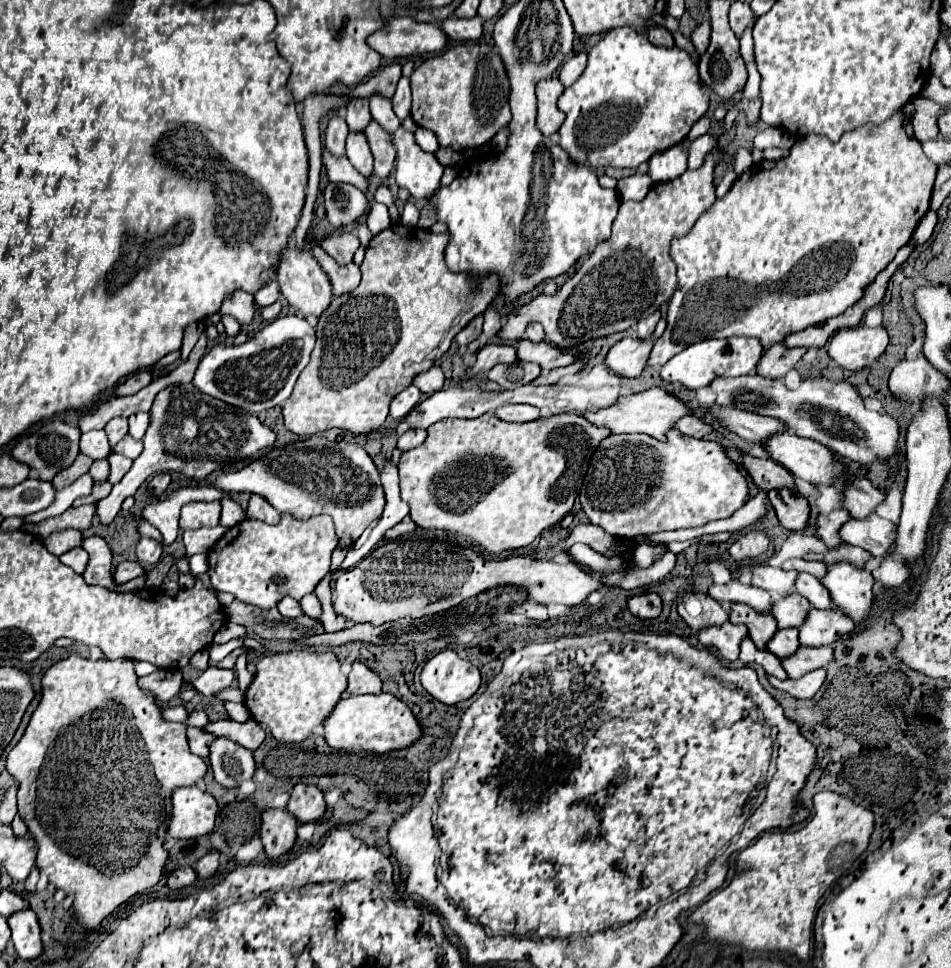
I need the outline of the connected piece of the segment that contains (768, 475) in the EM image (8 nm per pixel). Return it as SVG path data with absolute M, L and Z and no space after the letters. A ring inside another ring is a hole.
M731 449L729 455L735 457L735 461L751 473L751 477L759 485L759 489L765 489L765 491L789 489L791 493L797 493L795 479L783 465L777 465L771 459L757 459L751 455L741 455L737 449Z

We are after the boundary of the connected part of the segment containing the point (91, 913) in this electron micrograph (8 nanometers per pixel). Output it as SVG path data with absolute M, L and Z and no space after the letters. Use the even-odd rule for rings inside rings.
M69 655L43 675L41 703L33 711L25 735L9 751L7 771L19 787L19 815L37 843L35 867L49 873L49 883L57 891L73 897L71 911L77 923L83 929L95 929L121 903L165 877L169 851L163 845L173 817L171 795L179 787L193 787L209 767L203 757L189 751L187 725L165 721L159 699L139 687L133 659L91 661ZM63 839L75 841L59 843Z

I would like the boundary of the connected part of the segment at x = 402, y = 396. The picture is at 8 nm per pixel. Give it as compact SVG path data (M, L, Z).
M409 385L405 391L401 391L393 401L391 401L391 415L393 417L403 417L413 405L417 405L417 399L421 399L421 391L415 385Z

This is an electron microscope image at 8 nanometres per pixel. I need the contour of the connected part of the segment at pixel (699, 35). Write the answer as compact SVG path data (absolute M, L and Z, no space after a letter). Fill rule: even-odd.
M701 23L695 31L693 31L693 37L691 37L693 45L695 45L695 51L699 55L703 55L709 47L709 41L711 41L711 25L709 23Z

